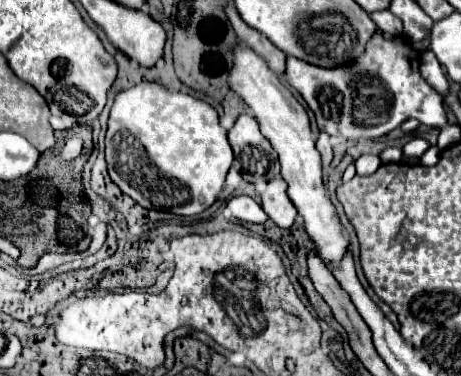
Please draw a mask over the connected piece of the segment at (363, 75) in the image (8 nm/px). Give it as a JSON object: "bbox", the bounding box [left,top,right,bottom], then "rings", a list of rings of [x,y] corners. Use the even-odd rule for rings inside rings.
{"bbox":[287,33,445,139],"rings":[[[381,33],[373,35],[373,39],[367,45],[367,51],[349,67],[337,67],[337,69],[321,69],[309,63],[301,63],[295,57],[287,57],[287,81],[291,87],[299,91],[299,95],[305,99],[309,109],[315,113],[317,125],[327,135],[339,135],[345,139],[379,139],[393,129],[397,129],[407,119],[417,119],[419,123],[427,127],[441,127],[445,123],[445,113],[441,107],[441,97],[431,91],[431,87],[423,81],[419,73],[419,53],[405,45],[401,39],[387,41]]]}

